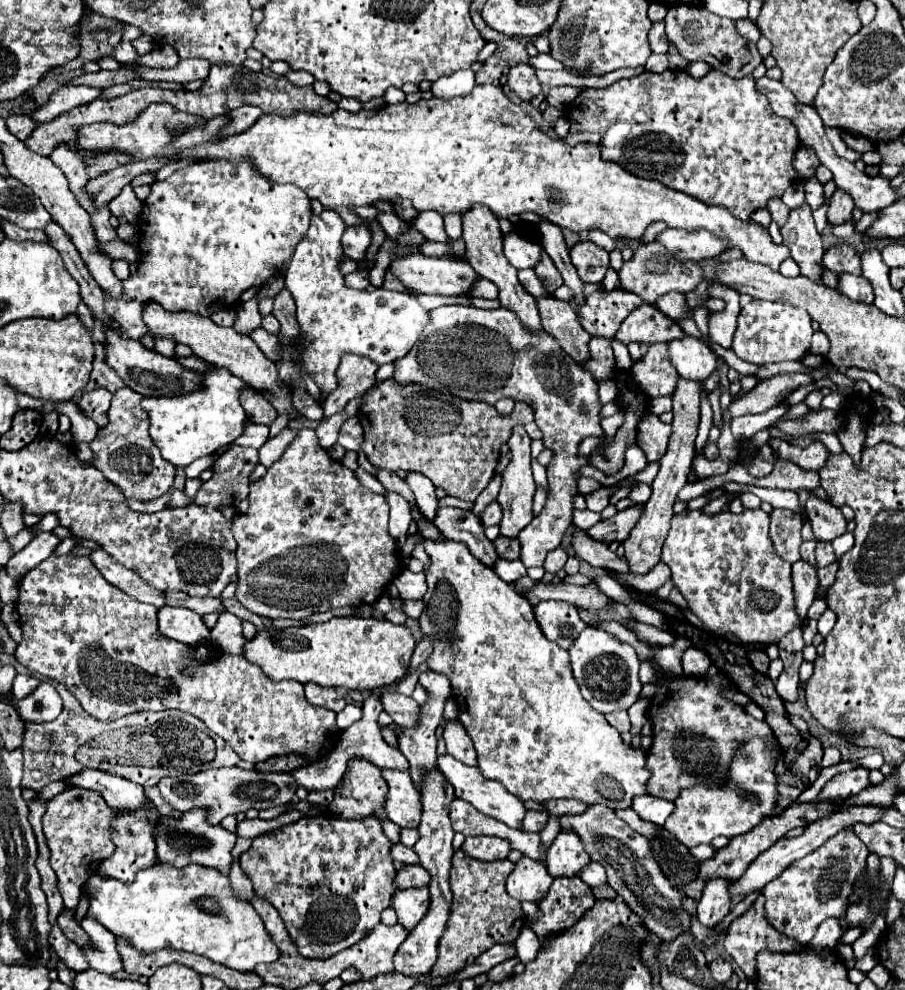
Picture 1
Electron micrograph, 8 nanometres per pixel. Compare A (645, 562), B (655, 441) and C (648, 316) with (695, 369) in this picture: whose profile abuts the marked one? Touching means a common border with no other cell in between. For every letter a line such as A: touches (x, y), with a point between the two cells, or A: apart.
A: touches (688, 379)
B: apart
C: touches (677, 338)

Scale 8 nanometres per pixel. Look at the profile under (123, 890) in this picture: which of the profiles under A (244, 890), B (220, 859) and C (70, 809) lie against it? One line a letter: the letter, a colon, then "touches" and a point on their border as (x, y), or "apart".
A: touches (233, 894)
B: touches (196, 864)
C: touches (89, 876)

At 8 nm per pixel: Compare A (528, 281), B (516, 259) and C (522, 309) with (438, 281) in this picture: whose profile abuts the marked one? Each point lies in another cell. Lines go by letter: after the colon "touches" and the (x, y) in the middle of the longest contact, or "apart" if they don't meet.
A: apart
B: apart
C: touches (472, 267)

